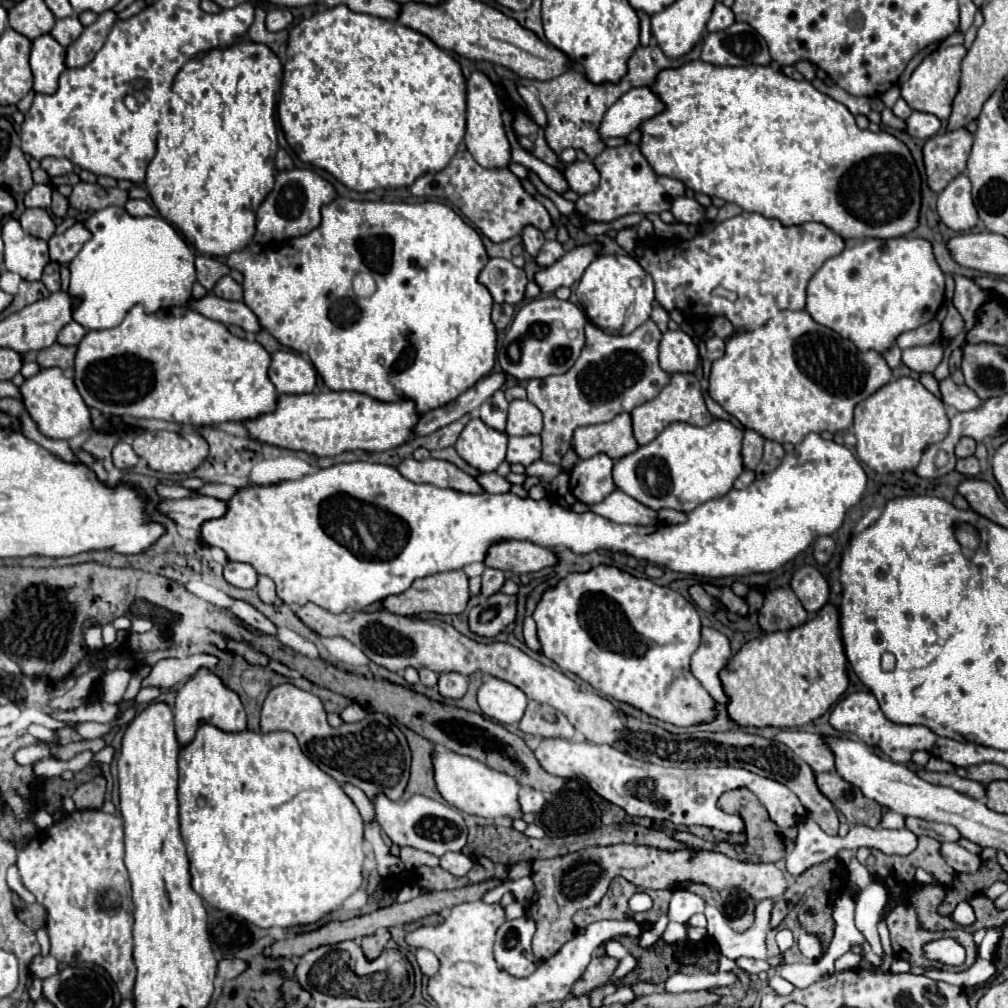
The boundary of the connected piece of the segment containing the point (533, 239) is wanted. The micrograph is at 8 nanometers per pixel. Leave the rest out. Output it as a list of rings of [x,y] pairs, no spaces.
[[[527,227],[527,229],[523,229],[523,245],[525,245],[525,249],[527,249],[527,253],[531,255],[531,257],[535,257],[537,253],[539,253],[539,249],[541,249],[541,245],[545,243],[545,239],[543,239],[543,233],[539,231],[539,229],[535,229],[535,227]]]

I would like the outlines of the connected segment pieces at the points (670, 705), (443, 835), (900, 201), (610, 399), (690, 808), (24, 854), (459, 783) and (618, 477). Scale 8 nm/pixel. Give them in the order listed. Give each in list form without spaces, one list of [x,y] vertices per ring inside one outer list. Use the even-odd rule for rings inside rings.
[[[599,565],[587,573],[569,573],[559,585],[547,589],[533,619],[545,657],[555,661],[561,669],[575,673],[593,689],[677,727],[715,721],[717,709],[713,697],[689,671],[689,659],[701,643],[701,619],[695,607],[677,591],[659,587],[649,579],[631,577],[617,567]]]
[[[377,793],[373,799],[375,819],[395,845],[409,845],[441,857],[447,851],[461,851],[467,841],[467,825],[461,813],[449,805],[437,803],[423,795],[413,795],[409,801],[391,801],[387,795]]]
[[[691,61],[679,69],[667,69],[667,73],[663,73],[663,77],[659,77],[659,81],[655,81],[653,91],[661,97],[661,101],[667,105],[667,109],[641,125],[641,133],[643,133],[641,151],[659,175],[667,175],[667,177],[675,177],[675,179],[683,181],[695,193],[705,193],[709,197],[721,197],[723,201],[735,203],[745,211],[761,213],[767,219],[777,219],[785,227],[803,225],[809,221],[823,223],[833,233],[841,235],[843,239],[867,239],[867,237],[891,239],[891,237],[909,235],[917,227],[919,209],[921,209],[921,181],[919,181],[919,171],[915,167],[915,161],[913,161],[907,145],[887,131],[873,133],[869,129],[859,129],[855,123],[855,117],[849,113],[849,109],[843,103],[831,99],[825,93],[819,93],[809,81],[795,81],[795,79],[779,73],[771,65],[769,67],[761,67],[761,65],[717,67],[717,65],[711,65],[705,61]],[[879,181],[889,181],[889,183],[885,183],[885,189],[877,189]]]
[[[651,319],[645,321],[643,325],[639,325],[629,335],[607,335],[599,327],[587,323],[585,335],[587,335],[587,343],[583,347],[579,359],[567,373],[551,375],[545,379],[531,379],[525,387],[527,399],[535,407],[539,407],[539,411],[543,413],[543,433],[541,433],[543,457],[541,459],[549,461],[549,463],[561,463],[561,457],[571,447],[571,437],[577,427],[605,423],[605,421],[611,421],[613,417],[617,417],[619,413],[631,413],[637,405],[643,405],[651,399],[655,399],[659,395],[659,391],[671,381],[671,377],[659,367],[659,361],[657,361],[661,331],[657,329],[657,325]]]
[[[541,739],[535,749],[535,757],[539,765],[557,777],[583,777],[597,795],[607,799],[609,803],[619,805],[625,813],[635,817],[651,817],[651,819],[667,819],[677,825],[705,825],[715,827],[725,833],[739,833],[739,817],[725,815],[717,807],[717,799],[729,791],[747,787],[753,791],[761,803],[767,807],[771,821],[775,821],[781,829],[795,827],[799,821],[807,817],[805,807],[797,799],[797,795],[787,789],[787,785],[755,775],[741,767],[711,767],[711,769],[677,769],[677,767],[661,767],[653,763],[645,763],[629,757],[613,749],[611,745],[595,745],[595,743],[573,743],[567,739]]]
[[[101,809],[73,811],[63,821],[41,829],[17,855],[17,867],[23,885],[47,909],[47,933],[51,939],[51,955],[61,963],[87,961],[101,965],[121,995],[127,997],[135,983],[133,963],[133,903],[131,883],[123,863],[123,819],[103,813]]]
[[[437,747],[433,755],[433,765],[435,765],[435,783],[437,783],[441,797],[449,805],[457,807],[459,811],[469,813],[469,815],[489,817],[489,819],[497,819],[497,817],[521,819],[523,817],[523,811],[517,801],[521,785],[513,777],[493,771],[481,761],[475,761],[471,757],[459,755],[443,747]]]
[[[715,419],[707,427],[671,423],[651,443],[615,461],[615,485],[639,503],[659,511],[663,507],[689,513],[703,501],[723,497],[743,471],[743,429],[731,421]]]

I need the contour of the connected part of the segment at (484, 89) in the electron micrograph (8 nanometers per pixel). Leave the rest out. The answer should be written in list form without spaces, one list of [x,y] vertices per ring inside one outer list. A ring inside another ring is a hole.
[[[475,71],[466,80],[466,93],[465,145],[467,145],[467,151],[485,169],[509,167],[511,145],[509,145],[507,131],[505,131],[505,125],[503,125],[503,119],[501,119],[501,99],[497,95],[495,85],[481,71]]]

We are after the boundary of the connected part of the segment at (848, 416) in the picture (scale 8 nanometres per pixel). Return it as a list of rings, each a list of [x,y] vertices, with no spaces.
[[[779,311],[767,325],[737,333],[729,339],[727,351],[719,361],[713,361],[709,377],[709,395],[729,415],[739,419],[745,429],[761,433],[765,439],[777,443],[797,445],[811,431],[839,433],[853,425],[853,409],[857,403],[873,395],[891,381],[891,367],[881,353],[861,353],[851,341],[839,337],[835,331],[815,323],[807,311]]]

